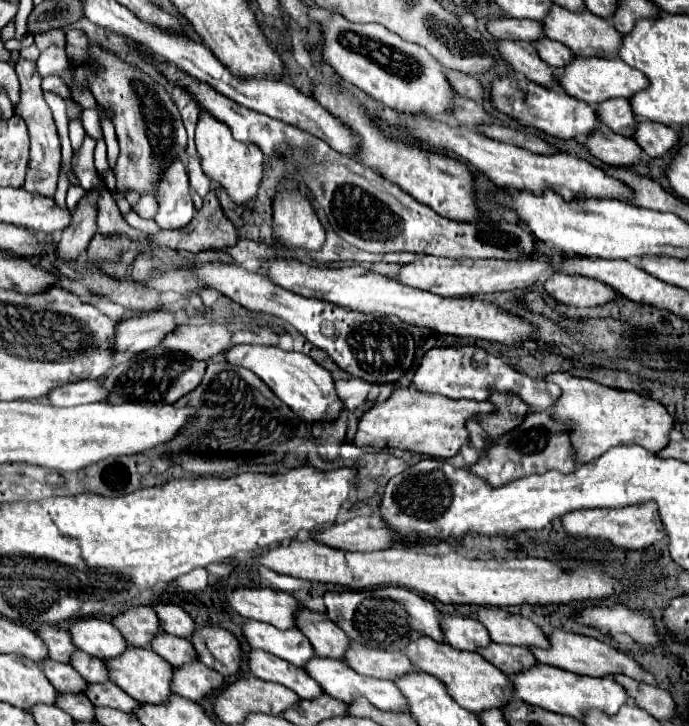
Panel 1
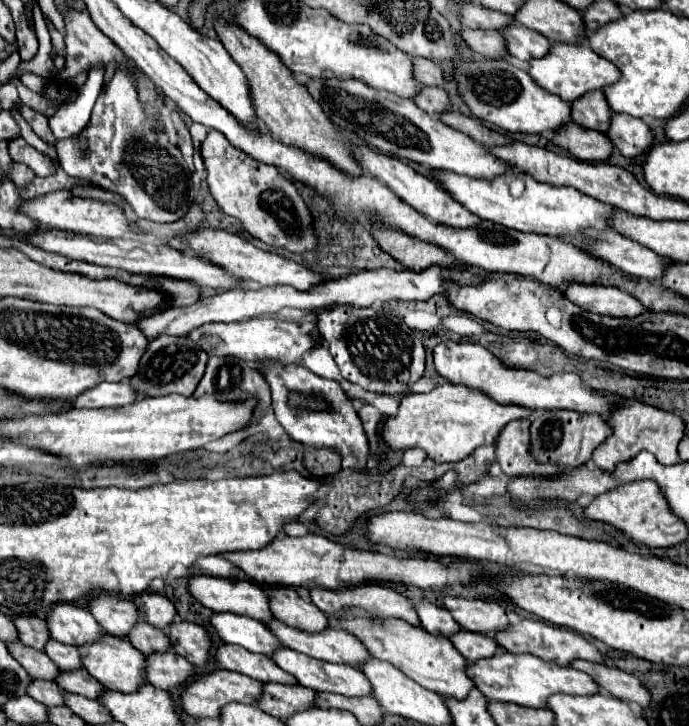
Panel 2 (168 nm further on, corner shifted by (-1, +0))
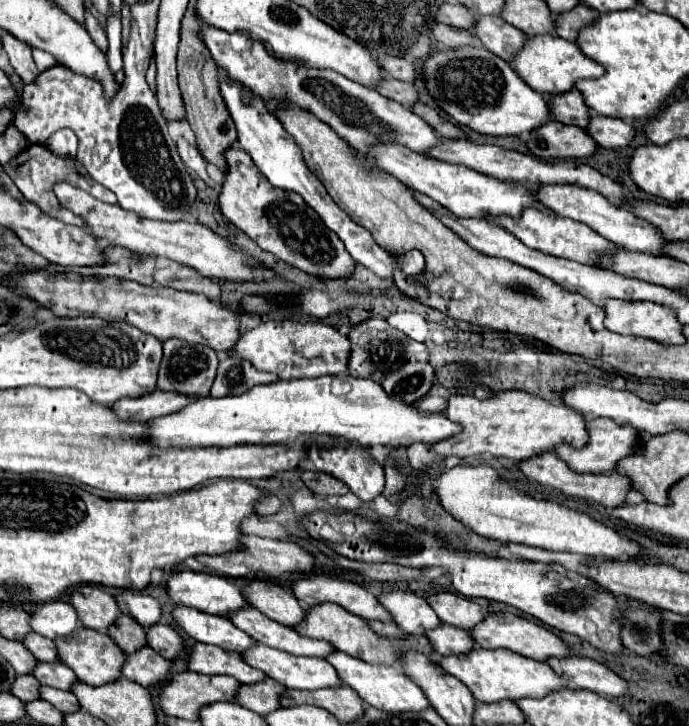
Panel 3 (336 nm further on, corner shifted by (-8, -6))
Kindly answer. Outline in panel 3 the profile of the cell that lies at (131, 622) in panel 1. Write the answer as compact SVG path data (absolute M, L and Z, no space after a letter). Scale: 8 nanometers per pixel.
M81 586L81 590L73 590L69 602L77 610L77 614L81 614L85 628L91 630L107 632L121 616L121 608L115 596L99 586Z

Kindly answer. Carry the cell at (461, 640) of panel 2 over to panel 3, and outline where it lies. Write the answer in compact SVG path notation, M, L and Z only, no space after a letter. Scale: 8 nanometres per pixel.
M441 624L435 630L429 630L429 634L425 634L435 652L439 652L441 656L459 656L459 654L469 654L475 648L475 640L467 630L461 628L453 628L449 624Z

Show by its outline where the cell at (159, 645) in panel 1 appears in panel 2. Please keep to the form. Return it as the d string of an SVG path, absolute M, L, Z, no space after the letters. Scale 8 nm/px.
M140 620L140 622L130 630L130 636L126 636L126 638L128 638L128 642L130 642L134 648L138 648L142 654L152 654L152 652L166 652L166 650L170 650L170 640L168 640L168 636L166 636L162 630L146 624L144 620Z

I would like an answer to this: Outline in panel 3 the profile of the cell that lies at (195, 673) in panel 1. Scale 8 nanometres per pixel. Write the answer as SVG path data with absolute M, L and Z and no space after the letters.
M141 648L135 654L127 656L125 662L125 678L151 688L169 678L171 662L157 654L153 648Z

